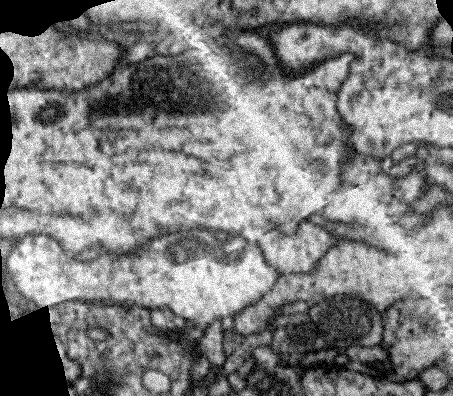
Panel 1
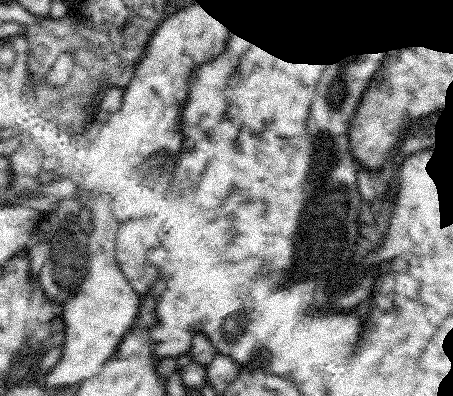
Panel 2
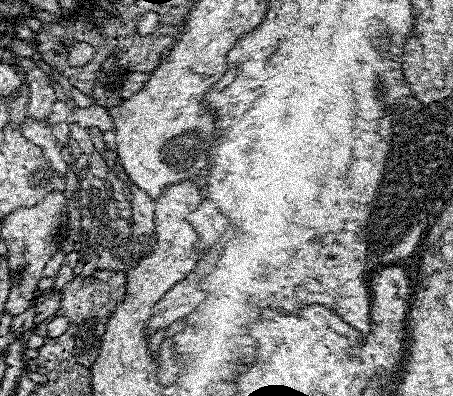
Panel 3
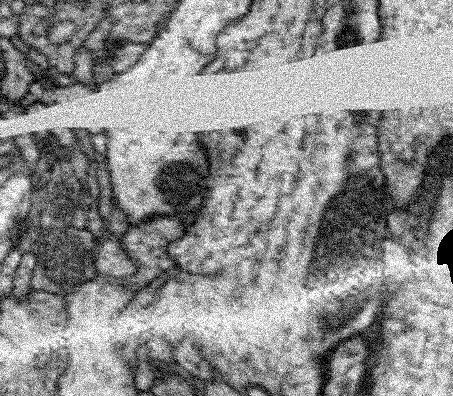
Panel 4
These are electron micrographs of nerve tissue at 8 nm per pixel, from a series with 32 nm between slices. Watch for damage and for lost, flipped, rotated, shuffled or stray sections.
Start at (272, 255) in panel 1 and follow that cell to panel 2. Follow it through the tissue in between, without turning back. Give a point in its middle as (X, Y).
(130, 250)

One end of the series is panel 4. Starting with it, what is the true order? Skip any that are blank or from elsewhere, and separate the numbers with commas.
4, 3, 1, 2

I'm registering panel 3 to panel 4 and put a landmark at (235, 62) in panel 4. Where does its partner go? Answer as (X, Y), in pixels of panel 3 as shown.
(251, 71)

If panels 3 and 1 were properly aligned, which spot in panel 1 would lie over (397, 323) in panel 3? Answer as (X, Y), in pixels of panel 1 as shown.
(330, 31)

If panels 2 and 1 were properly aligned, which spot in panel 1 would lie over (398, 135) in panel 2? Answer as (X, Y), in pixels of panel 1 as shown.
(73, 41)

